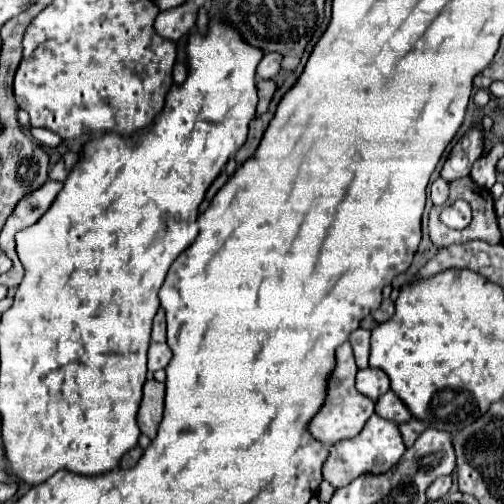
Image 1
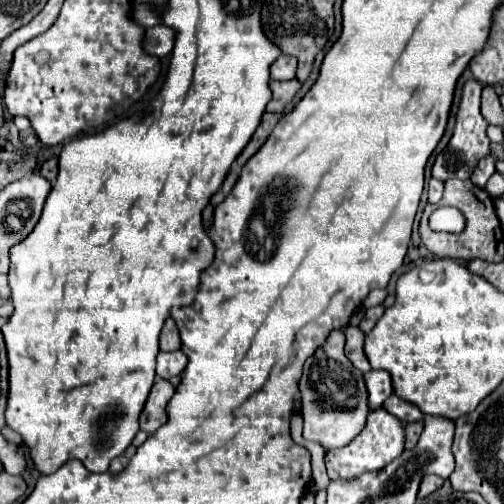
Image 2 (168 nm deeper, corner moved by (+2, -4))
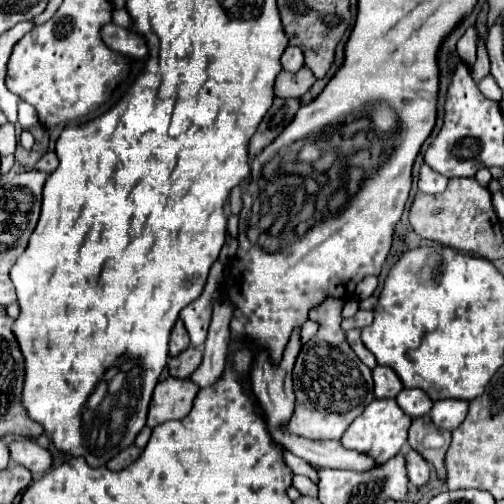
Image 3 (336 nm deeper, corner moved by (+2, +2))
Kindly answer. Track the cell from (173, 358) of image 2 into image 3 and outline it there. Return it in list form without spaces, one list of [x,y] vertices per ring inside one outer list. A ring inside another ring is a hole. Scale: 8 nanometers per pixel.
[[[188,346],[184,352],[168,360],[168,374],[174,378],[188,378],[196,370],[200,360],[202,360],[202,350],[196,346]]]

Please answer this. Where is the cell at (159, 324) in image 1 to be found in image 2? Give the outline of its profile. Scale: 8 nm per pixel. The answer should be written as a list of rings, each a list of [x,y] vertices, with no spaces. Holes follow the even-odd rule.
[[[172,318],[166,320],[162,334],[160,334],[160,350],[162,352],[174,352],[180,350],[180,332],[176,328],[176,322]]]

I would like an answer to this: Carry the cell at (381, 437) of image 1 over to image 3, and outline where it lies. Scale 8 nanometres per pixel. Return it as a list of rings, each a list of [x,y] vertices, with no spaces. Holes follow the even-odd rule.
[[[374,400],[366,412],[362,412],[358,416],[356,422],[352,422],[348,426],[348,430],[342,436],[342,444],[346,450],[356,450],[362,454],[368,454],[372,460],[376,460],[376,464],[384,464],[386,460],[390,460],[392,456],[396,456],[398,452],[404,450],[406,446],[406,436],[408,436],[408,426],[410,426],[410,416],[406,416],[400,406],[396,404],[396,400]]]

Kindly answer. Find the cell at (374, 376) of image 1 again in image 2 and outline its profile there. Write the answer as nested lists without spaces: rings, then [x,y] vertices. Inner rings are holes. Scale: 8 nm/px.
[[[370,370],[368,374],[364,374],[364,380],[366,380],[368,400],[370,400],[370,408],[372,410],[380,408],[384,404],[384,400],[394,394],[392,378],[384,370]]]

